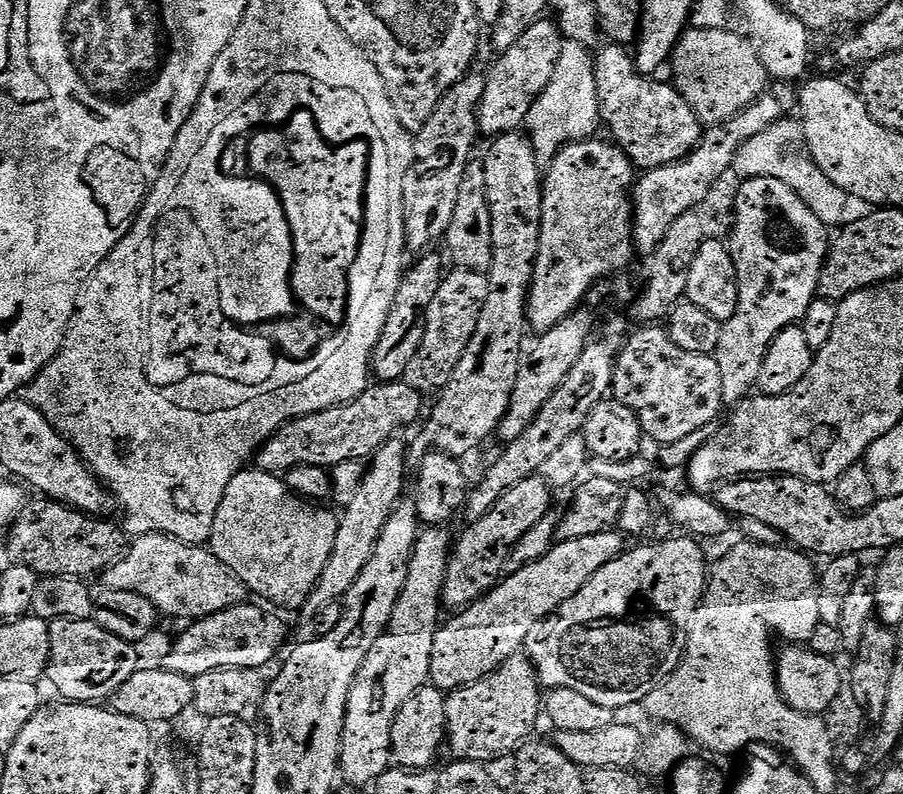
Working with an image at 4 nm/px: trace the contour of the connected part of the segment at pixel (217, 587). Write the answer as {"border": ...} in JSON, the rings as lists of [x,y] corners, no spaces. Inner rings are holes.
{"border":[[[161,532],[136,536],[124,555],[104,571],[103,580],[107,591],[140,594],[165,617],[177,616],[183,622],[201,620],[246,600],[244,583],[207,547],[187,544]]]}

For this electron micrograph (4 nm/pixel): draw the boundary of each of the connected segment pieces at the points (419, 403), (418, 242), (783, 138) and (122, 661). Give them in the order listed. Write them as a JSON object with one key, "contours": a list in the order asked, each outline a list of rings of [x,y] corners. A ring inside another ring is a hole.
{"contours":[[[[408,382],[377,383],[349,404],[339,404],[330,410],[306,414],[291,420],[289,424],[283,424],[256,453],[255,467],[262,472],[287,474],[298,466],[332,470],[335,464],[348,464],[351,460],[367,461],[383,444],[400,434],[403,428],[410,427],[416,419],[419,421],[423,408],[423,398]]],[[[469,74],[464,79],[459,80],[453,88],[438,102],[434,114],[430,114],[430,122],[422,126],[422,130],[415,133],[413,142],[413,154],[415,160],[405,176],[402,189],[402,199],[405,202],[405,242],[407,247],[416,254],[424,254],[429,251],[431,244],[436,244],[447,237],[450,230],[450,221],[454,218],[454,206],[458,206],[458,190],[462,190],[464,175],[468,169],[470,161],[473,159],[472,147],[476,144],[478,137],[478,125],[476,115],[482,102],[484,93],[485,77]]],[[[792,116],[772,123],[762,133],[754,135],[750,141],[744,143],[735,155],[731,173],[742,182],[754,178],[778,178],[780,182],[786,182],[795,192],[799,192],[802,202],[806,202],[806,206],[810,206],[810,210],[818,214],[818,218],[829,230],[845,228],[866,212],[864,201],[854,198],[854,194],[846,194],[842,186],[834,186],[834,182],[830,182],[826,174],[822,174],[810,154],[804,125]]],[[[53,620],[48,629],[50,634],[50,654],[48,655],[49,680],[63,699],[78,704],[104,702],[142,667],[136,651],[137,645],[129,640],[110,634],[102,626],[90,620]]]]}

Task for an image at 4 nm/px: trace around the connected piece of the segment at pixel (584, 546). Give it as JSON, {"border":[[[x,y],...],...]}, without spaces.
{"border":[[[609,530],[602,534],[589,534],[587,538],[560,540],[553,544],[551,550],[538,562],[526,566],[517,572],[508,572],[499,584],[494,585],[481,600],[475,600],[468,608],[461,608],[455,613],[453,620],[445,619],[436,629],[434,638],[434,654],[430,662],[430,680],[441,692],[449,694],[458,688],[474,684],[501,667],[512,655],[525,647],[525,640],[530,630],[541,620],[560,609],[562,602],[574,598],[602,566],[606,566],[614,558],[625,551],[626,540],[619,531]]]}

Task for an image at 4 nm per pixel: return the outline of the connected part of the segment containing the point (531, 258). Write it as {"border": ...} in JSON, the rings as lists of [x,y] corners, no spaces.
{"border":[[[523,131],[507,132],[489,144],[492,145],[482,157],[482,163],[494,238],[494,262],[486,274],[490,294],[478,318],[474,338],[470,338],[470,346],[466,346],[462,354],[462,362],[454,366],[450,382],[439,393],[440,401],[432,408],[432,417],[423,421],[424,429],[416,436],[420,454],[445,452],[447,456],[465,458],[488,439],[492,440],[507,414],[514,378],[518,378],[524,328],[526,332],[528,290],[532,287],[532,271],[540,241],[544,197],[542,164]]]}

